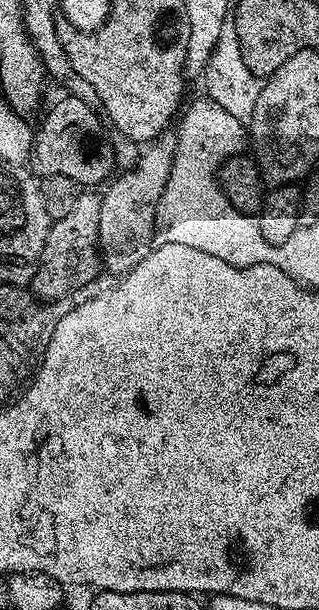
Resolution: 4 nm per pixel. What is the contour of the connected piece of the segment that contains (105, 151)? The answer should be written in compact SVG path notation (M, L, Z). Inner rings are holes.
M65 97L47 112L42 127L37 127L34 145L28 159L29 169L39 179L50 176L70 176L82 188L98 188L94 187L98 185L101 187L116 170L114 147L111 139L109 137L106 139L107 127L99 111L97 109L94 111L95 107L91 103L83 98Z

